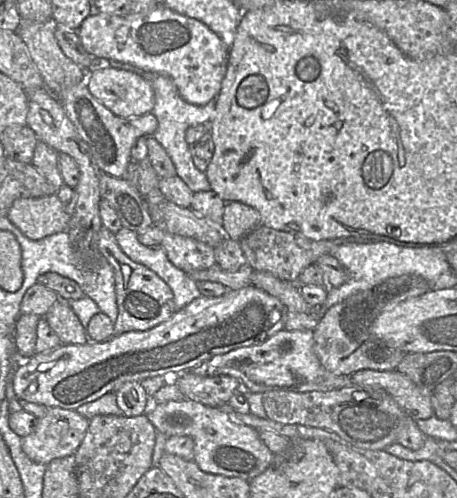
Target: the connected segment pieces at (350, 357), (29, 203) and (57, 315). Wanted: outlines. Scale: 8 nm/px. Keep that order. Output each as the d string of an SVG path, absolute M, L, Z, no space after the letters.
M403 275L389 278L371 289L355 293L342 302L332 306L319 315L318 325L313 330L314 350L322 366L335 375L351 375L361 370L391 371L395 370L407 353L379 340L369 332L371 323L383 312L413 297L431 291L427 281L415 275Z
M56 195L17 199L7 218L31 240L67 231L71 220Z
M57 300L43 317L64 345L83 345L89 342L86 329L78 316L63 300Z

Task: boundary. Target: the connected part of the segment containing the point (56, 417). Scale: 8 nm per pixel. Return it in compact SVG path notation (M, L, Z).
M48 407L44 417L38 419L34 431L21 438L22 449L34 462L47 465L52 460L75 454L82 443L90 420L76 410L60 407Z

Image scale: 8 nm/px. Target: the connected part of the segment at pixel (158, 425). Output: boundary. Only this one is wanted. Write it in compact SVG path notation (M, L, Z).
M150 399L149 409L144 414L157 433L165 436L189 436L194 441L193 461L209 474L237 477L250 481L263 473L272 463L274 454L260 439L253 427L239 419L231 419L219 408L189 400L157 403Z

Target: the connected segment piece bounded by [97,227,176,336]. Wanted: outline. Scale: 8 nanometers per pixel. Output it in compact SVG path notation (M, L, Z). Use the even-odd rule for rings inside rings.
M102 227L97 235L97 251L114 271L118 316L114 336L132 331L147 331L170 319L176 312L173 292L155 272L132 261L120 248L115 234Z

